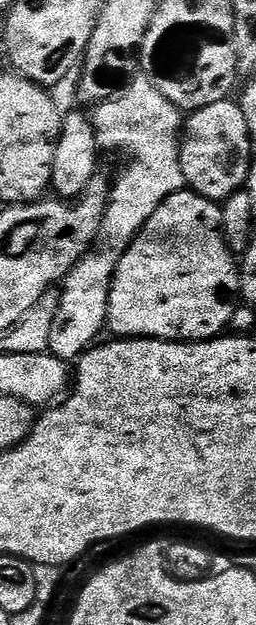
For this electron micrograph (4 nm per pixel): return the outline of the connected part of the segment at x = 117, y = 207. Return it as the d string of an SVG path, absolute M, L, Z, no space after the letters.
M145 75L136 76L127 82L119 92L109 99L100 101L90 114L93 127L99 134L97 143L100 150L127 149L127 166L111 181L111 201L107 204L105 219L101 223L101 231L97 235L91 250L75 264L69 275L61 282L61 303L57 307L57 315L53 318L53 331L49 335L49 351L54 357L71 363L82 356L95 342L100 340L99 332L104 332L109 311L111 284L115 278L117 267L125 255L125 251L133 243L133 239L145 227L145 223L157 211L159 204L169 195L184 192L187 180L181 167L179 147L181 134L185 128L185 117L181 110L169 103L161 91Z

